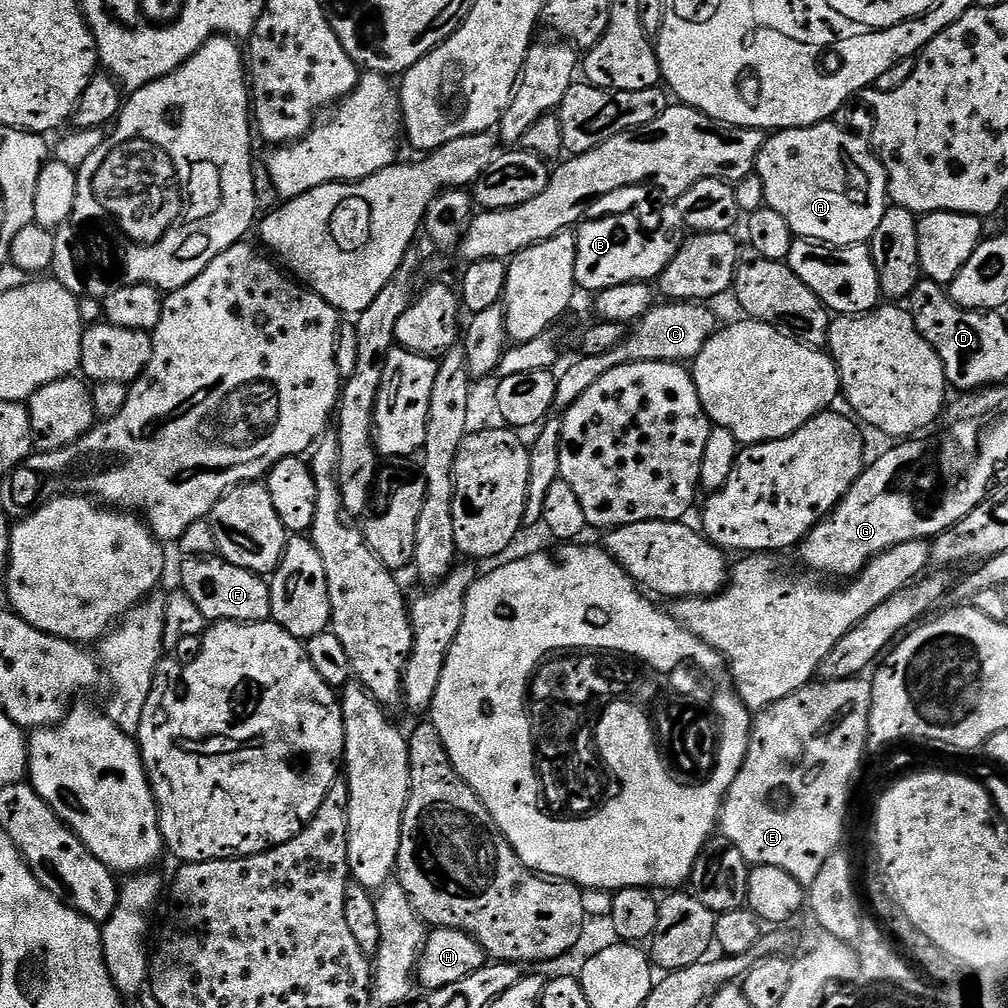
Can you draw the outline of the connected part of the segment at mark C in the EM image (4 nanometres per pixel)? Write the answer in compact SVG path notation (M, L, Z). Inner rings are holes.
M664 302L654 306L634 327L625 335L624 340L610 354L594 354L593 356L581 355L564 373L559 373L556 382L555 407L567 410L574 401L582 398L602 374L610 374L623 364L637 364L651 360L666 360L669 362L691 362L696 355L706 346L706 342L718 330L716 316L711 312L709 305L704 302Z

